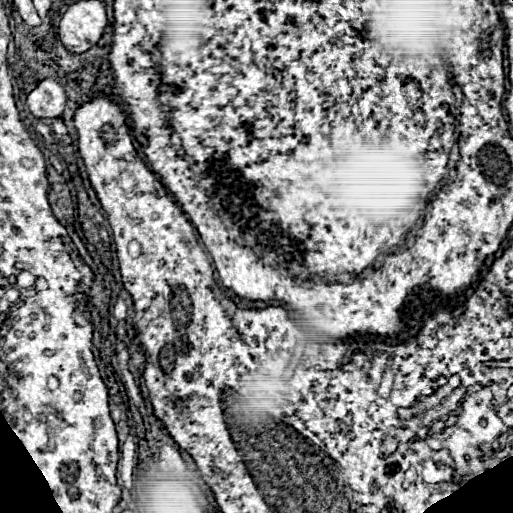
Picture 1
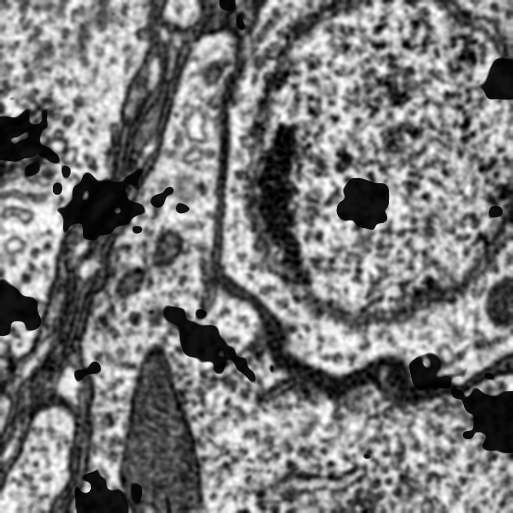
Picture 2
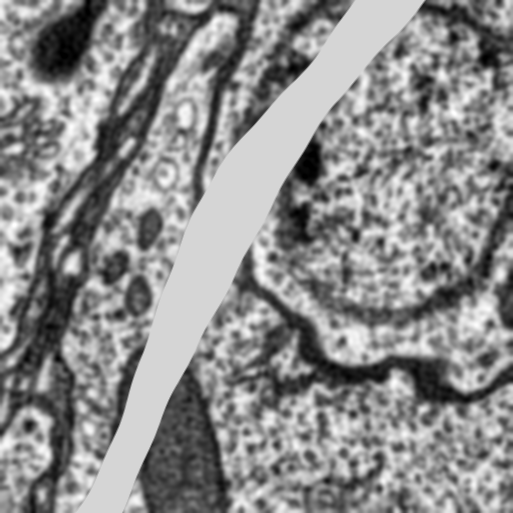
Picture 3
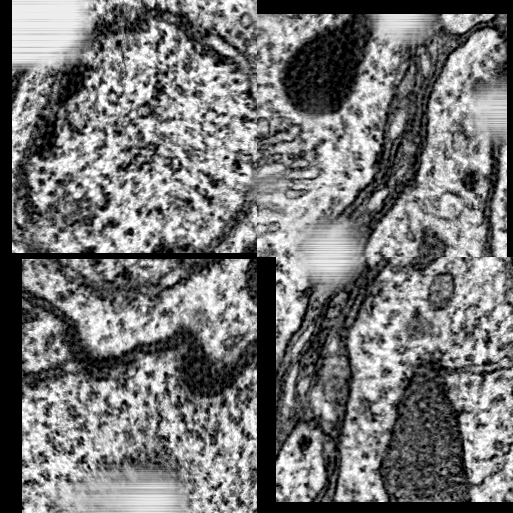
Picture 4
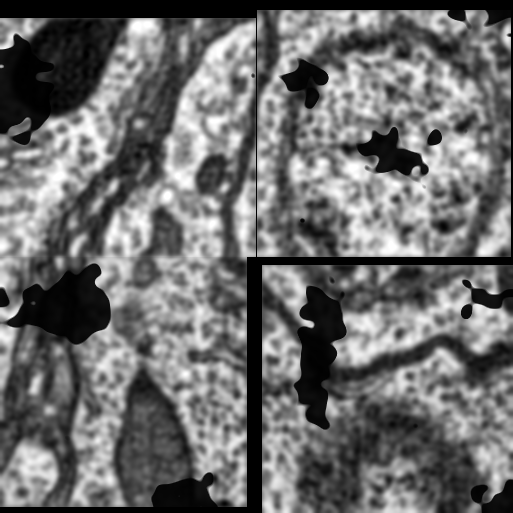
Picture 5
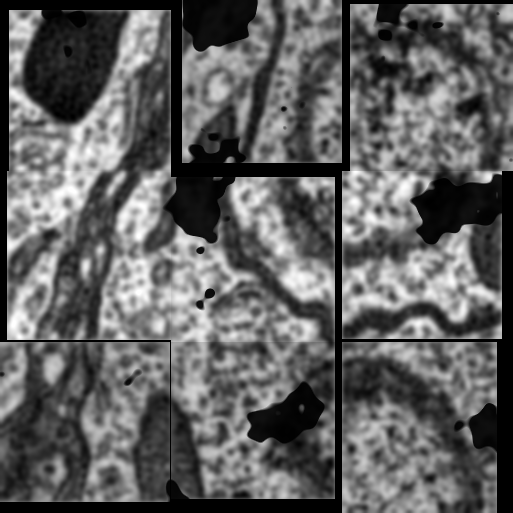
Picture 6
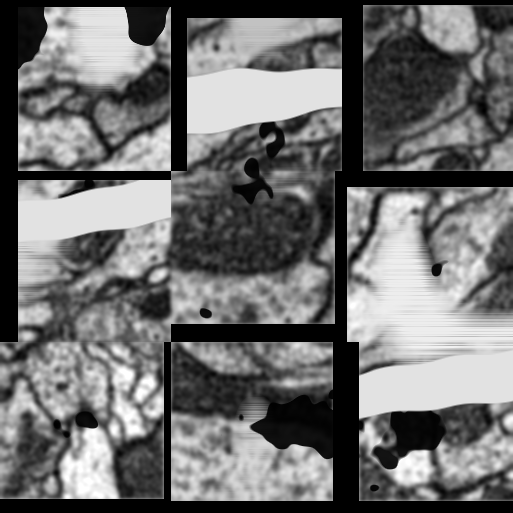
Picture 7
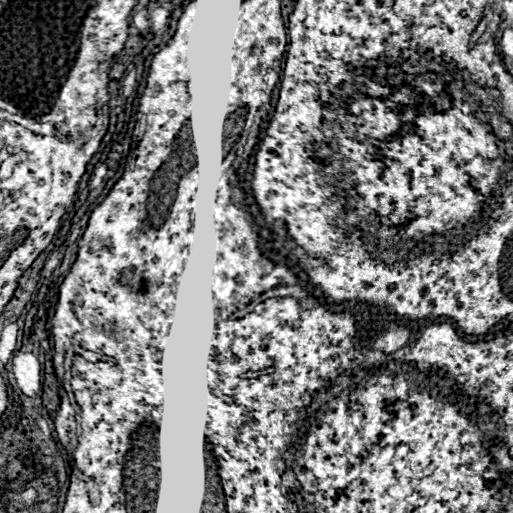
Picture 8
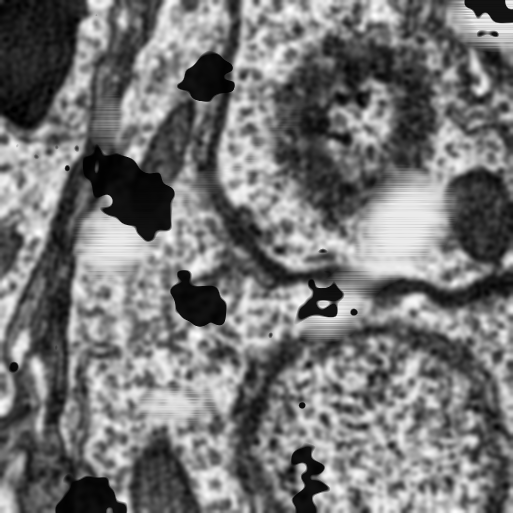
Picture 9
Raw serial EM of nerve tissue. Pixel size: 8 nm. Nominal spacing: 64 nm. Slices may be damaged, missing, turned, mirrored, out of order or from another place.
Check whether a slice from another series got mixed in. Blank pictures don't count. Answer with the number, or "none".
7

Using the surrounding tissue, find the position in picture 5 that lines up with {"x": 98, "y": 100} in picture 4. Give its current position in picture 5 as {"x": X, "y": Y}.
{"x": 335, "y": 108}

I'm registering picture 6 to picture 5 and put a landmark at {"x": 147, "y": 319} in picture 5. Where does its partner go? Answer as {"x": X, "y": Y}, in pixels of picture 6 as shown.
{"x": 169, "y": 325}

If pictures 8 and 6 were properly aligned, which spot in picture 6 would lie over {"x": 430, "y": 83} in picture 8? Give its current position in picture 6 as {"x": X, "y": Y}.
{"x": 420, "y": 68}

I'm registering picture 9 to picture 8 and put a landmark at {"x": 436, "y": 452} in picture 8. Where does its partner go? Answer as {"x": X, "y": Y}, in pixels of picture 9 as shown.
{"x": 417, "y": 425}

